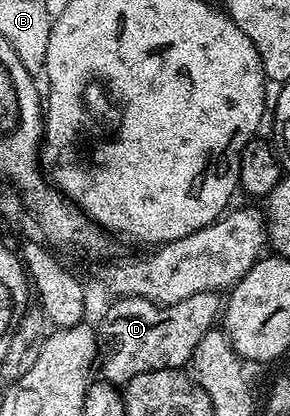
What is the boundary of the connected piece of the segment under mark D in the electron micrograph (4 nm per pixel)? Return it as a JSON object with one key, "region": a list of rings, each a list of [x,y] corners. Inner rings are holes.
{"region":[[[202,291],[198,295],[190,295],[188,299],[182,299],[173,305],[156,305],[152,301],[147,301],[141,297],[122,297],[117,296],[116,302],[109,307],[104,313],[104,333],[102,329],[102,337],[108,340],[108,345],[112,350],[108,353],[108,358],[104,361],[103,380],[109,381],[111,385],[123,387],[128,384],[130,379],[134,379],[134,375],[142,375],[142,371],[162,371],[163,369],[184,369],[191,362],[194,351],[198,347],[198,343],[202,343],[202,333],[207,333],[209,329],[217,324],[218,318],[222,313],[222,297],[219,292],[211,293],[210,291]]]}

